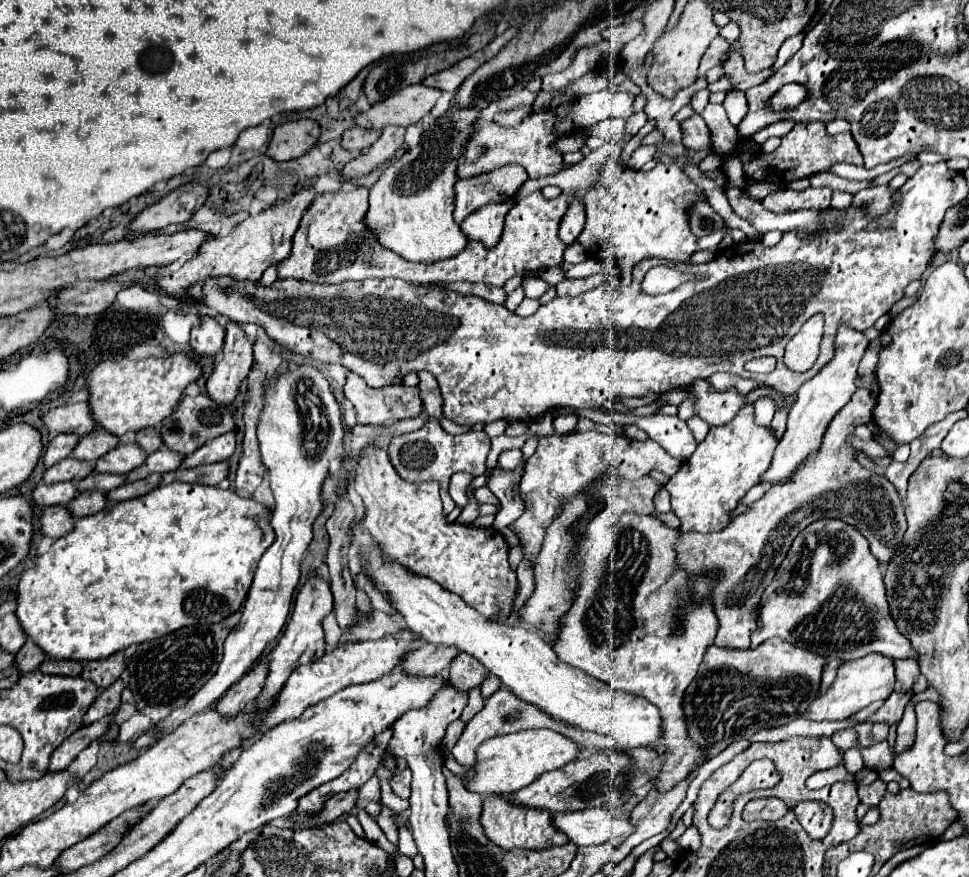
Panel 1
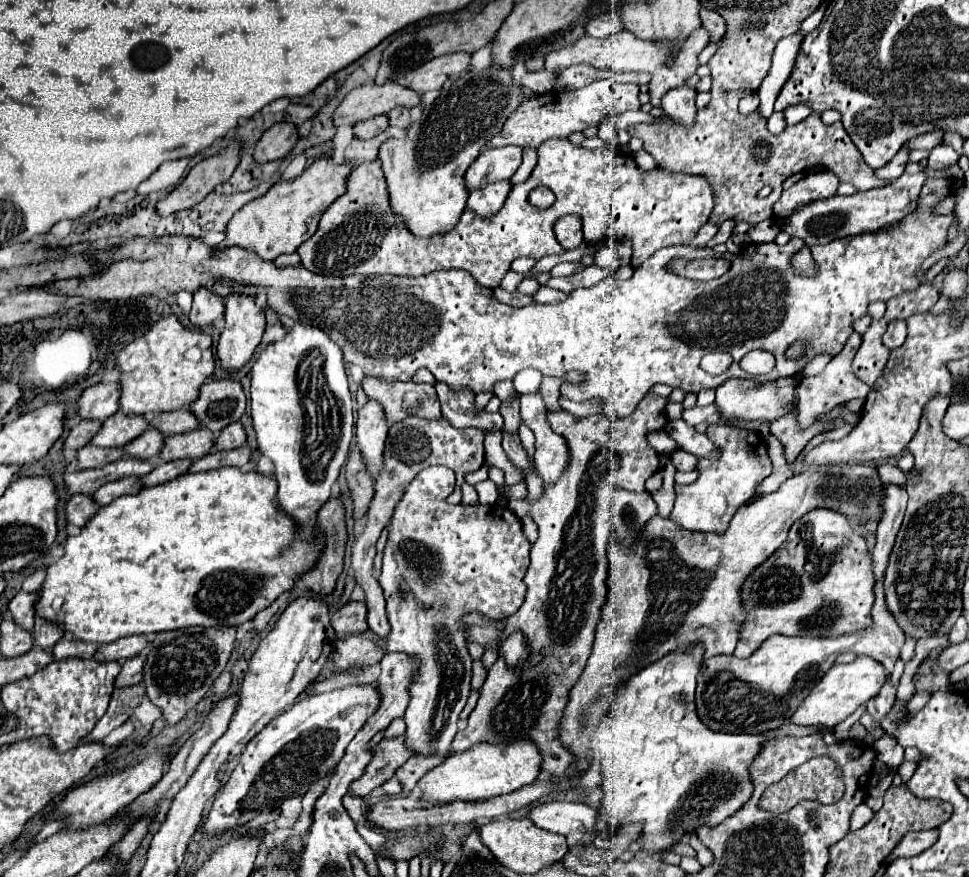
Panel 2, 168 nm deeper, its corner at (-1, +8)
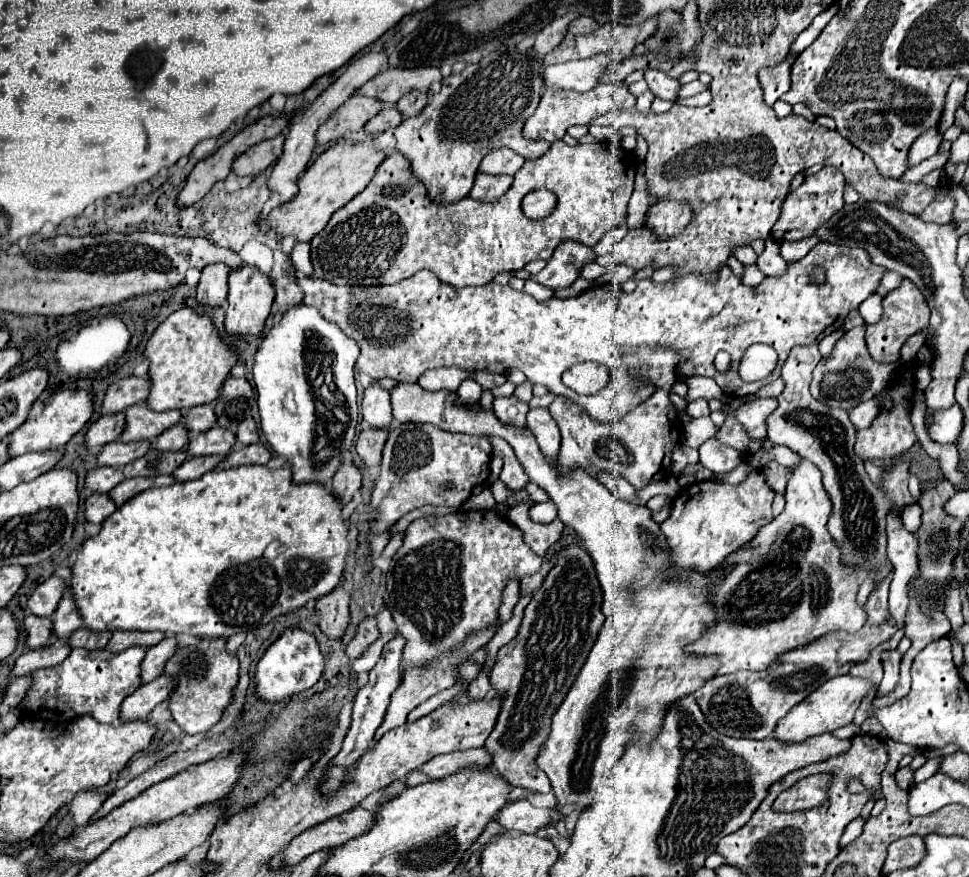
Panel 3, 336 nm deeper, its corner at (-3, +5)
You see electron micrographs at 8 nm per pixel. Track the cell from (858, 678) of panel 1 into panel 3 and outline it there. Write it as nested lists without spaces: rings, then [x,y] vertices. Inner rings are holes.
[[[838,675],[820,685],[812,695],[808,695],[800,705],[792,707],[792,711],[780,721],[776,727],[774,737],[780,741],[804,741],[814,735],[822,735],[828,731],[834,731],[838,727],[850,725],[854,719],[854,713],[860,705],[860,701],[874,689],[874,683],[864,677],[854,677],[854,675]]]

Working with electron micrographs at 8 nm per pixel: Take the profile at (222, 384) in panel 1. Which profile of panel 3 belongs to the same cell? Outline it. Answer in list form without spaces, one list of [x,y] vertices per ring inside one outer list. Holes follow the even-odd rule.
[[[244,265],[238,271],[232,271],[230,281],[228,281],[228,309],[226,309],[226,319],[224,319],[226,333],[238,335],[238,337],[244,337],[244,335],[260,337],[264,331],[264,321],[270,315],[272,301],[274,301],[272,283],[260,273],[258,267]]]

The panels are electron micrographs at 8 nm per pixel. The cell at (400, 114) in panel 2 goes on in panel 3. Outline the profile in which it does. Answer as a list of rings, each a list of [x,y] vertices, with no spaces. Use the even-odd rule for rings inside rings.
[[[412,91],[408,93],[408,97],[402,97],[398,103],[396,103],[396,109],[400,111],[402,119],[410,119],[410,117],[416,117],[420,115],[420,111],[424,109],[428,97],[426,93],[420,93],[420,91]]]

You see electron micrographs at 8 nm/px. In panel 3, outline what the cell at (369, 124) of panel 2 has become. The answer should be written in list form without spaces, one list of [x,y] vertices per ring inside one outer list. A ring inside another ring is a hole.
[[[386,107],[386,109],[382,109],[376,117],[372,117],[372,119],[364,125],[364,131],[366,131],[368,135],[376,135],[376,133],[382,133],[382,131],[386,131],[386,129],[394,129],[394,127],[398,127],[400,123],[402,123],[400,113],[398,113],[394,107]]]

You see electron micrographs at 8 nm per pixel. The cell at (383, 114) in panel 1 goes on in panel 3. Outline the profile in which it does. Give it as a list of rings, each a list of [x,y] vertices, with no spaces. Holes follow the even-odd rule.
[[[352,95],[316,133],[318,143],[330,143],[342,139],[346,131],[362,129],[372,117],[384,109],[384,103],[374,97]]]

